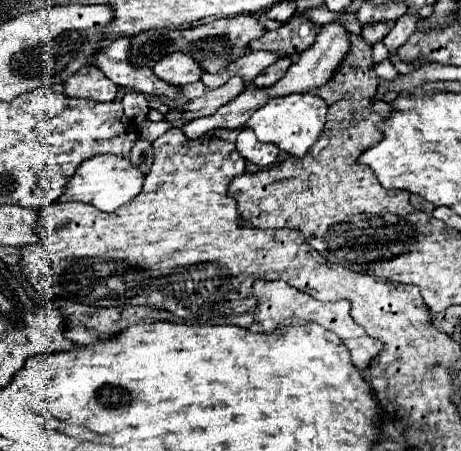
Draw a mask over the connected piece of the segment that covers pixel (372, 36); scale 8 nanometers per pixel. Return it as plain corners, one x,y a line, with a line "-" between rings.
379,21
379,23
371,23
363,27
363,39
369,45
375,45
379,41
383,41
383,37
391,31
391,27
395,25
395,21

